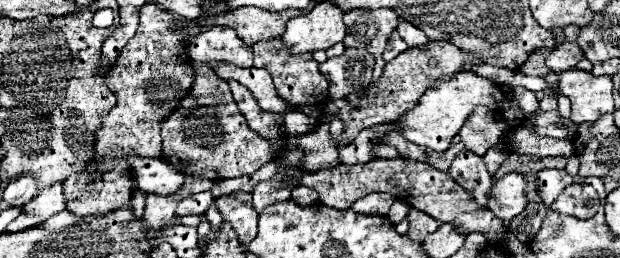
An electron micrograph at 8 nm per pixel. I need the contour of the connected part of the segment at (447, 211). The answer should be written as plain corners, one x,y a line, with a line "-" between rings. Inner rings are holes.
372,158
368,164
338,164
336,168
326,168
320,172
304,172
300,178
302,186
314,188
320,196
320,202
338,210
350,208
358,198
370,194
370,192
388,192
400,200
404,200
408,206
418,208
432,218
440,222
452,222
460,228
460,232
484,232
488,242
502,242
504,240
504,222
496,218
488,208
482,208
476,204
476,200
460,188
446,172
438,172
426,162
416,160
404,160
404,158

